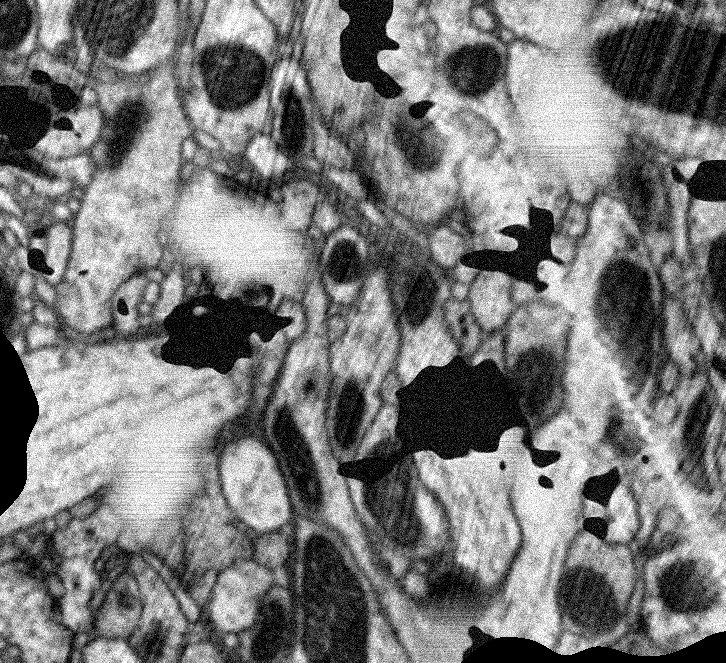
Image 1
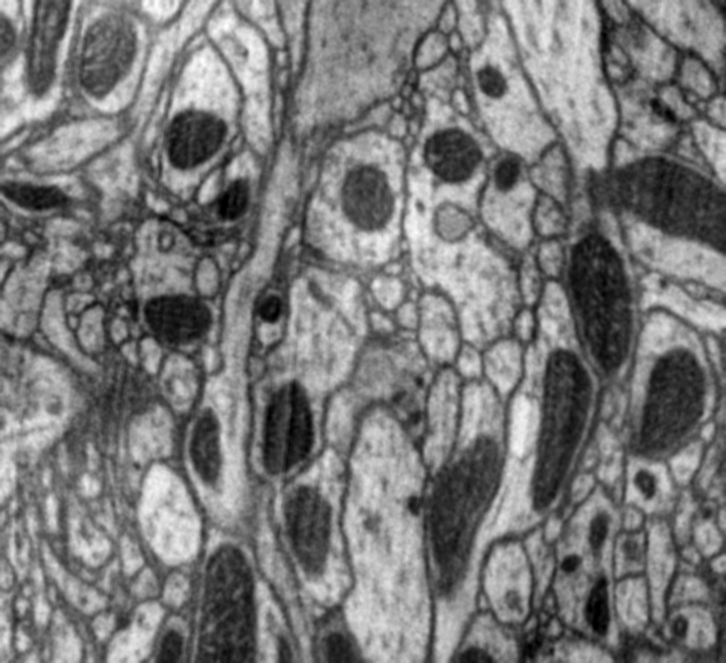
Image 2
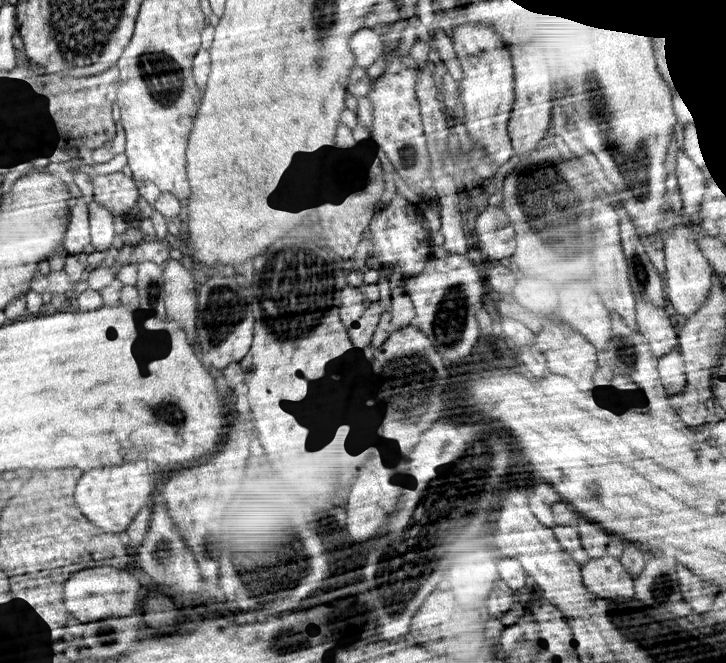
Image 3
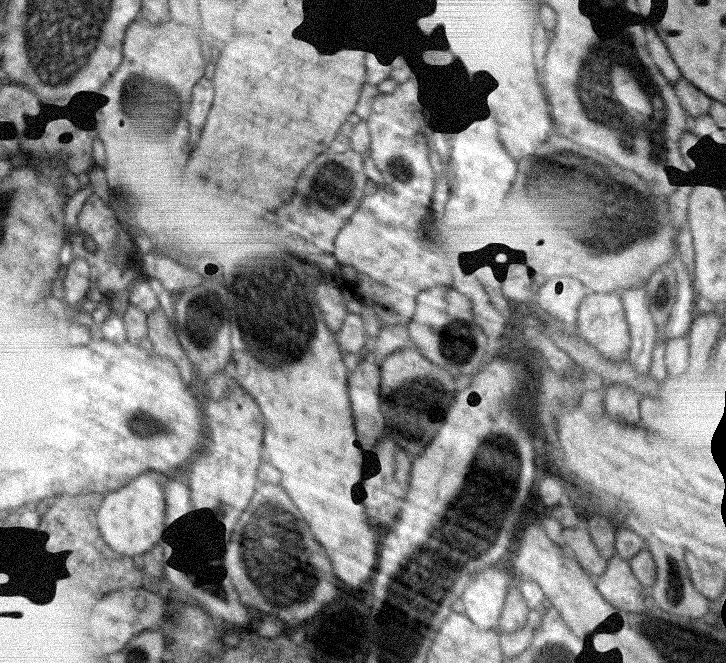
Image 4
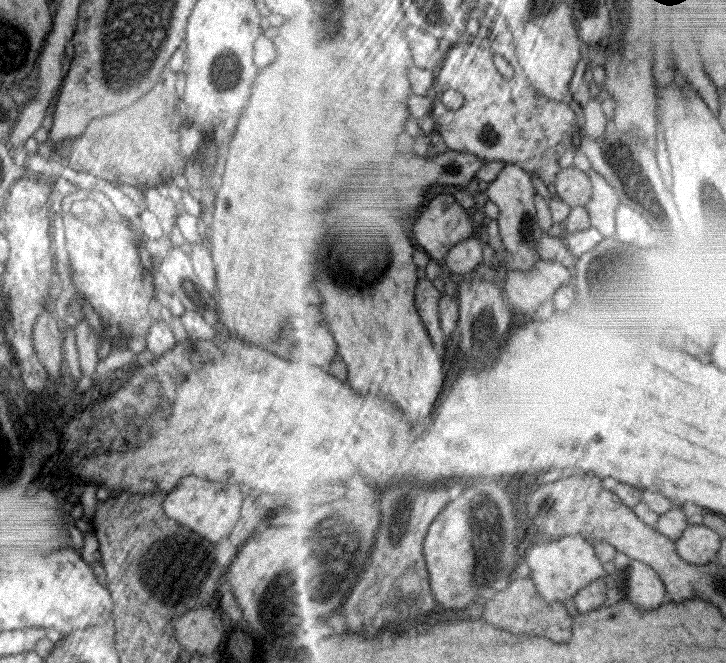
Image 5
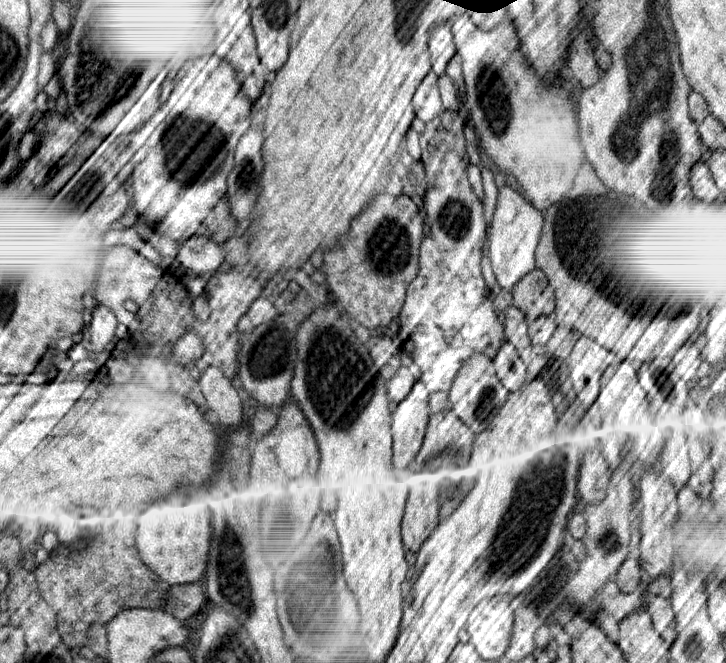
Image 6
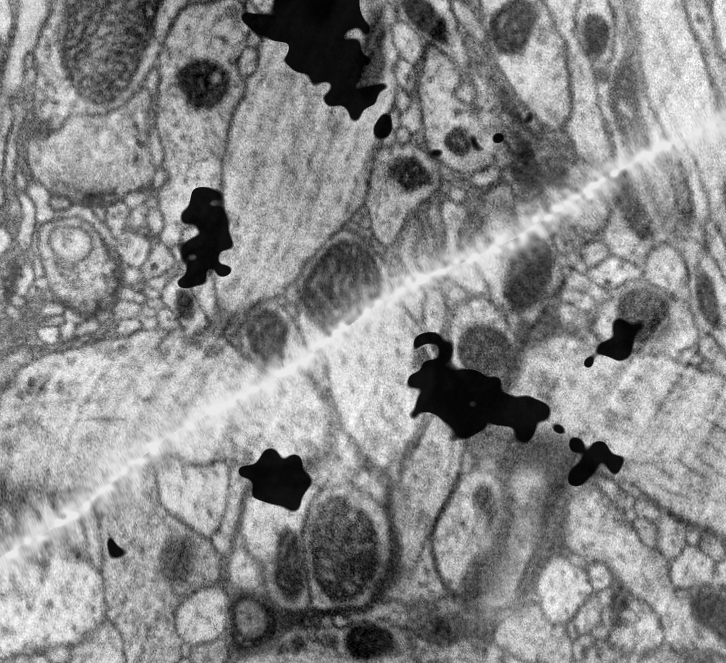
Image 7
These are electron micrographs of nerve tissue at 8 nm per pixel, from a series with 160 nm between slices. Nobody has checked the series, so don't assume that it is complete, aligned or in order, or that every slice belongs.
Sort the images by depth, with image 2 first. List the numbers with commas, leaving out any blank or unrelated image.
2, 1, 6, 4, 3, 7, 5

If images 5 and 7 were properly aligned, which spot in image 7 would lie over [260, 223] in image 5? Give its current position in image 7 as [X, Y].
[264, 228]

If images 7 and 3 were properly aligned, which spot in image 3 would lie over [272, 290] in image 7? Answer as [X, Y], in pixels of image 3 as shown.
[234, 275]

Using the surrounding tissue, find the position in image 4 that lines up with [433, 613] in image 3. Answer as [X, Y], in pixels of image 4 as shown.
[448, 639]

